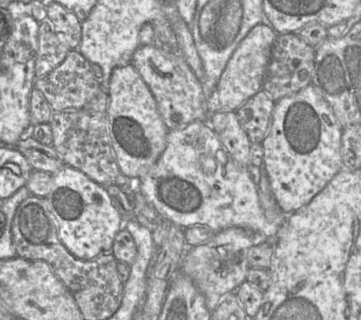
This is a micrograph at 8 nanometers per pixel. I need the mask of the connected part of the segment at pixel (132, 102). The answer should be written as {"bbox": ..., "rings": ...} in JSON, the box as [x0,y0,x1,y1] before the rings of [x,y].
{"bbox":[106,64,169,179],"rings":[[[131,64],[113,69],[106,92],[109,97],[108,134],[119,169],[126,177],[138,179],[164,151],[169,130],[159,114],[153,94]]]}

